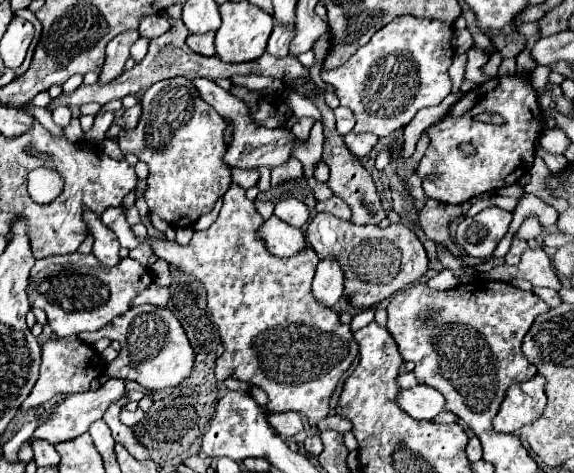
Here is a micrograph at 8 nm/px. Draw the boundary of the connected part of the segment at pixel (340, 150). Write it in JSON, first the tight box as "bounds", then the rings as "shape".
{"bounds":[314,98,386,224],"shape":[[[316,98],[314,104],[318,106],[318,110],[322,112],[322,118],[324,118],[324,136],[326,136],[326,142],[324,142],[324,156],[322,160],[328,164],[330,168],[330,180],[328,180],[328,186],[332,190],[334,196],[342,198],[350,210],[352,210],[352,222],[354,224],[380,224],[380,220],[386,218],[386,212],[382,208],[382,202],[378,198],[378,190],[376,190],[376,184],[372,180],[372,174],[358,162],[358,158],[348,150],[344,138],[336,132],[336,126],[334,126],[334,112],[332,108],[326,106],[324,98]]]}

